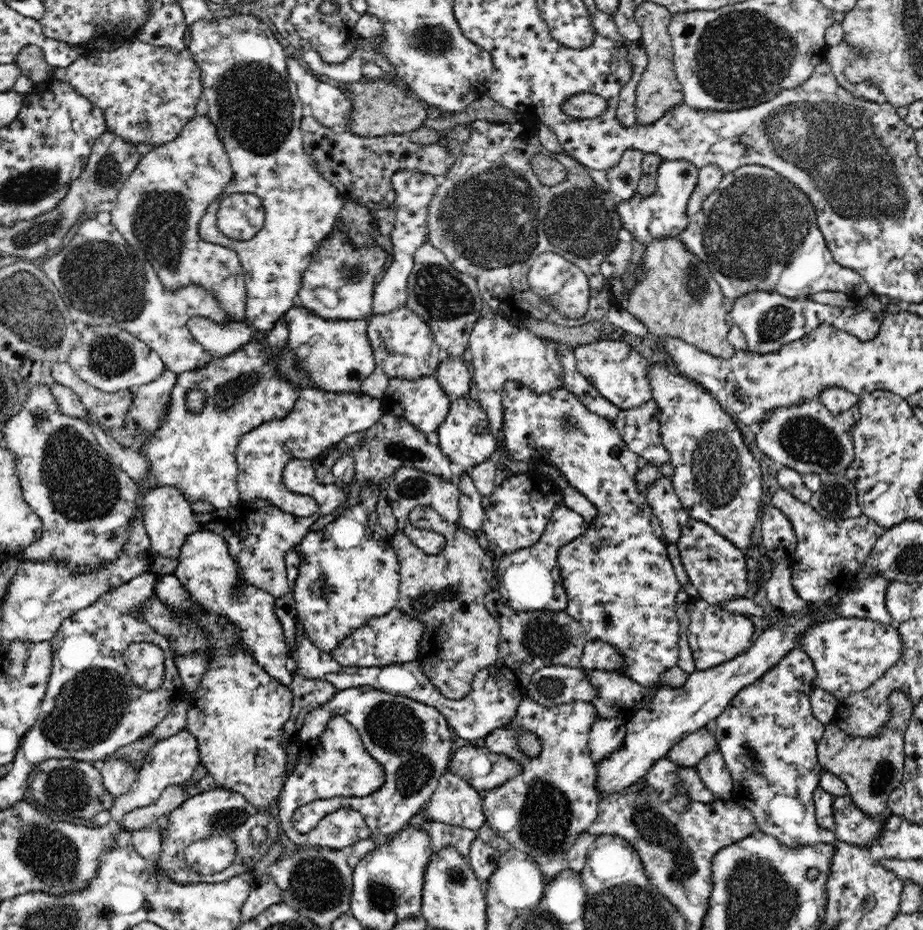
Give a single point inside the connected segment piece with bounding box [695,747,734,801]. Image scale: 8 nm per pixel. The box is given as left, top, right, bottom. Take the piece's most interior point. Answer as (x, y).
(713, 772)

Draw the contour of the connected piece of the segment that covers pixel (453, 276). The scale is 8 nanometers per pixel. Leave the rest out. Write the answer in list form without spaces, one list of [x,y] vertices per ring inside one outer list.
[[[429,242],[424,243],[414,253],[414,266],[407,280],[407,288],[406,307],[428,324],[443,355],[468,358],[469,339],[476,322],[481,318],[480,311],[484,303],[474,278],[454,268],[445,253]]]

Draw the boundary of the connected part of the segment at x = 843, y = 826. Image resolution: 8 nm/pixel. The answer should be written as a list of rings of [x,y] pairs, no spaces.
[[[848,794],[835,798],[832,811],[834,811],[835,822],[832,831],[835,833],[836,841],[869,849],[873,840],[880,842],[883,819],[874,820],[862,813],[852,803],[852,798]]]

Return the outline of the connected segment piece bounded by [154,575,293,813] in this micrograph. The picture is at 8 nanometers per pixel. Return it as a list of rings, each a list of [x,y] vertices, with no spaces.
[[[176,576],[158,577],[154,593],[169,608],[178,607],[182,613],[192,615],[194,622],[200,627],[204,627],[205,635],[208,637],[208,646],[212,649],[208,672],[202,676],[202,680],[198,682],[198,690],[192,695],[191,709],[187,710],[187,721],[185,722],[185,729],[191,732],[197,740],[199,764],[206,768],[219,789],[240,793],[252,807],[256,807],[258,813],[270,813],[272,808],[276,808],[274,803],[279,801],[283,785],[287,780],[286,762],[289,758],[289,749],[287,748],[289,743],[282,739],[282,732],[284,732],[284,724],[290,718],[292,691],[288,686],[274,680],[261,666],[258,666],[249,652],[244,652],[239,648],[240,637],[237,626],[231,624],[223,616],[201,610],[201,605],[195,604],[191,600],[188,591]]]

